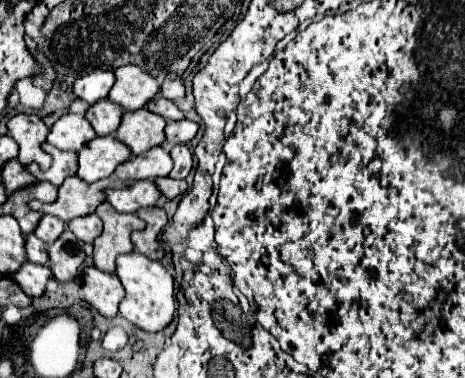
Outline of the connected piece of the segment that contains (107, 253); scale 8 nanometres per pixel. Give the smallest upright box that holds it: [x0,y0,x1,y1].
[93,202,145,272]

